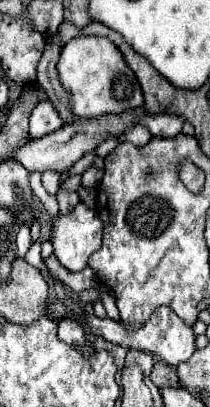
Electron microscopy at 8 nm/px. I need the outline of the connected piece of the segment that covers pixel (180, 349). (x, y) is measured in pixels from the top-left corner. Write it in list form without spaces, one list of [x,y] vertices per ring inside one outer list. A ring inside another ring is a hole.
[[[162,305],[158,307],[150,321],[144,325],[144,327],[138,327],[138,329],[128,329],[124,327],[122,323],[118,321],[112,321],[112,319],[100,319],[96,315],[90,315],[90,313],[80,313],[78,319],[82,319],[82,323],[86,323],[86,327],[94,333],[94,335],[102,335],[106,341],[110,343],[116,343],[116,345],[122,345],[126,349],[142,349],[142,351],[148,351],[152,353],[158,361],[164,361],[172,367],[176,367],[178,363],[184,363],[186,359],[190,359],[190,355],[194,353],[194,333],[192,333],[192,327],[188,327],[170,307]]]

